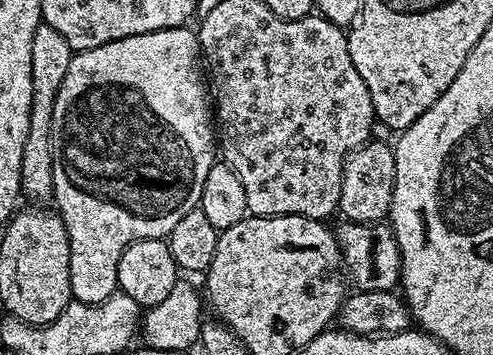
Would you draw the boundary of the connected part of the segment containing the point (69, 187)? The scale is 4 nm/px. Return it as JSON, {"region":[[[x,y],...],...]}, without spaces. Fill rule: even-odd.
{"region":[[[191,26],[171,27],[154,33],[142,33],[134,37],[122,37],[98,49],[78,51],[73,54],[70,69],[62,80],[62,89],[58,89],[58,101],[54,101],[54,125],[52,126],[52,144],[54,145],[54,189],[52,199],[55,210],[66,225],[70,241],[70,289],[77,303],[101,303],[117,294],[118,261],[122,253],[134,241],[143,239],[164,239],[186,217],[186,213],[197,210],[202,197],[202,185],[206,182],[206,173],[210,173],[212,164],[218,159],[218,135],[214,130],[214,111],[210,106],[210,91],[202,74],[202,56],[200,41]]]}

